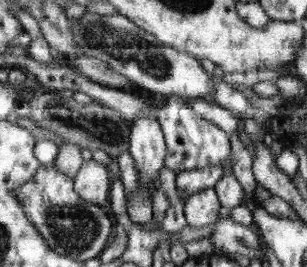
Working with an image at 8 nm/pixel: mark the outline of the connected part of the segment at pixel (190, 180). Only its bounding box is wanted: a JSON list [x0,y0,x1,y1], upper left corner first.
[176,154,234,195]

